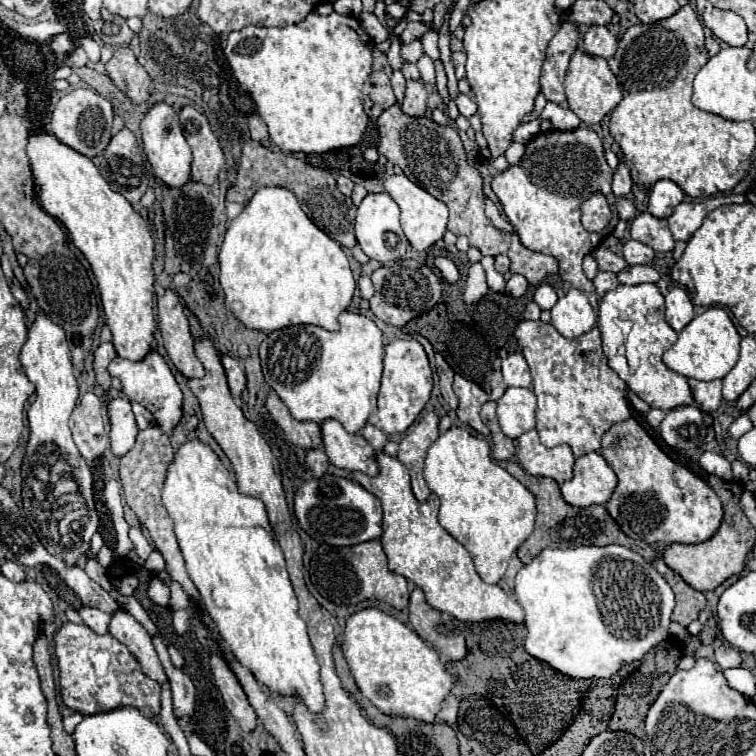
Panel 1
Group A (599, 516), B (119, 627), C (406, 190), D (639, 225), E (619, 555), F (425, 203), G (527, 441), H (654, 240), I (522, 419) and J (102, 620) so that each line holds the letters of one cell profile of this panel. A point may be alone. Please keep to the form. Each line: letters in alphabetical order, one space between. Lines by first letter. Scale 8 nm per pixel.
A
B
C F
D H
E
G
I
J

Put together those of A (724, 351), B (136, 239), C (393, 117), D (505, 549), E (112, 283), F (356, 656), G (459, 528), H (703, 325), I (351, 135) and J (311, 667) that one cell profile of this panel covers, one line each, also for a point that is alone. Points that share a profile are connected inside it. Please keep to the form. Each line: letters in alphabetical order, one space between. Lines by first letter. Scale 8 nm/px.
A H
B E
C
D G
F
I
J

